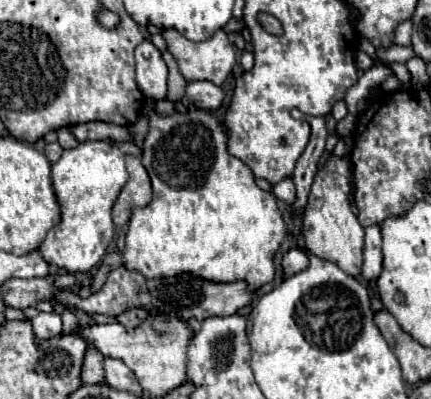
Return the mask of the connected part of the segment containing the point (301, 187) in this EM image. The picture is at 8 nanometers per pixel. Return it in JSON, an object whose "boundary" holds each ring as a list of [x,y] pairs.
{"boundary":[[[310,117],[310,127],[312,127],[312,135],[310,135],[310,143],[304,149],[304,153],[300,155],[296,169],[294,169],[294,183],[296,183],[296,209],[302,209],[306,205],[308,199],[308,191],[312,185],[312,179],[318,171],[318,161],[324,153],[324,143],[326,143],[326,121],[324,117]]]}

